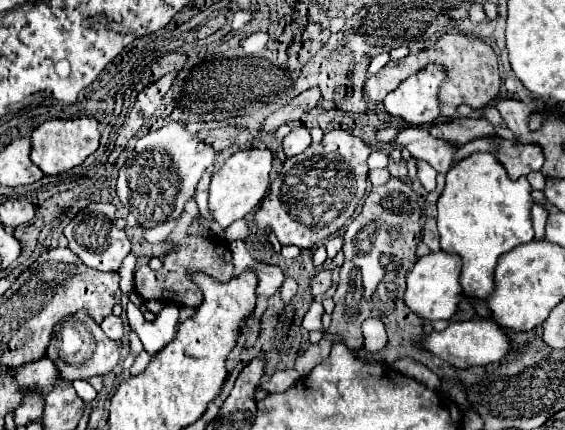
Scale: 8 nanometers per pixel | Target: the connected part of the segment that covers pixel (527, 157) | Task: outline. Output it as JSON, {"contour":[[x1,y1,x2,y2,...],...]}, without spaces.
{"contour":[[499,139,495,157,513,181,517,181,523,175,529,175,531,171,541,171,543,167,543,151,535,143,523,145,513,143,509,139]]}

